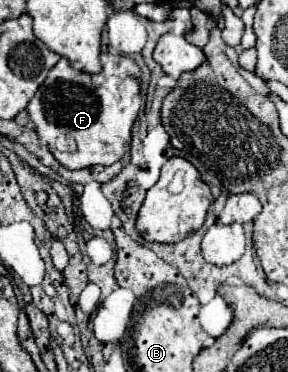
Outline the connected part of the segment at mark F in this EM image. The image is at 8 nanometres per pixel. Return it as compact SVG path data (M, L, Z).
M102 54L100 60L102 60L102 72L90 76L86 72L70 68L68 60L60 58L26 108L30 120L34 122L34 130L40 142L48 146L52 156L68 170L80 170L96 164L114 164L124 156L124 152L130 146L130 128L138 116L140 102L142 102L140 66L130 56Z

